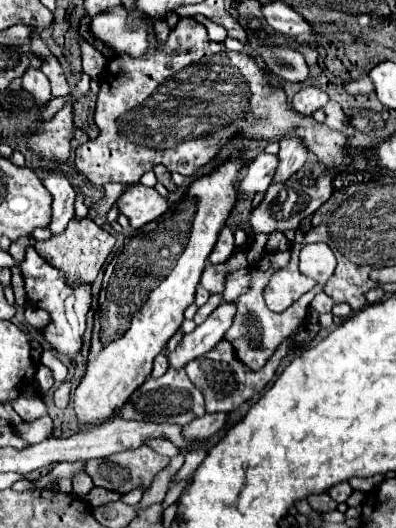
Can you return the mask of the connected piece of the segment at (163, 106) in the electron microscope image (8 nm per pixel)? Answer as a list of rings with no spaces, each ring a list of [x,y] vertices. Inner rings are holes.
[[[188,17],[188,19],[180,19],[176,23],[174,29],[170,29],[170,35],[166,41],[156,41],[156,37],[152,35],[152,47],[148,47],[148,55],[144,55],[144,59],[130,59],[132,55],[124,55],[124,59],[118,57],[112,57],[102,75],[100,75],[100,93],[98,93],[98,103],[96,103],[96,113],[94,113],[94,121],[100,129],[100,135],[94,139],[94,141],[88,141],[84,145],[78,145],[75,153],[74,165],[76,170],[84,175],[90,183],[94,185],[106,185],[106,183],[114,183],[114,181],[122,181],[122,183],[138,183],[140,177],[146,173],[146,171],[152,171],[156,165],[164,165],[170,173],[180,173],[180,175],[194,175],[200,167],[204,167],[206,163],[210,163],[222,145],[226,145],[228,141],[232,141],[234,137],[244,137],[244,139],[254,139],[254,141],[260,141],[260,139],[266,139],[266,141],[278,141],[282,137],[298,137],[304,147],[316,157],[318,163],[322,163],[326,169],[340,169],[340,167],[348,167],[352,165],[352,157],[350,157],[350,151],[348,151],[348,143],[350,143],[350,135],[346,131],[338,131],[338,129],[332,129],[328,125],[320,125],[316,123],[312,117],[304,117],[300,113],[296,113],[292,109],[292,105],[288,105],[288,97],[282,89],[282,85],[270,81],[266,77],[266,71],[262,67],[256,65],[256,59],[252,55],[248,55],[246,51],[230,51],[224,43],[214,43],[208,39],[208,33],[206,33],[206,27],[202,23],[198,23],[196,19]]]

